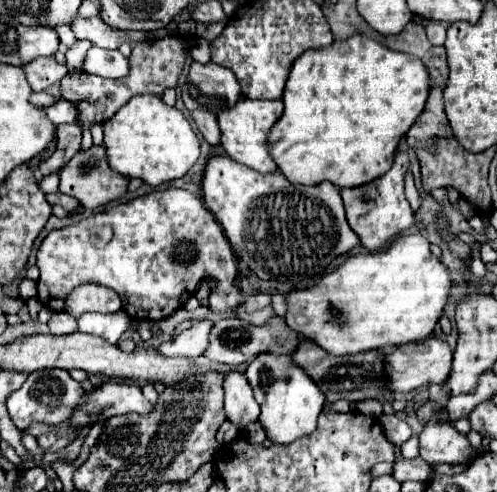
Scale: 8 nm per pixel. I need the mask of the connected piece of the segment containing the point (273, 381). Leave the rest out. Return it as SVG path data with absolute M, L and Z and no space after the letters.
M259 355L249 363L245 375L253 387L255 401L261 407L259 423L273 443L289 445L295 439L315 431L317 417L325 405L325 397L309 379L309 375L291 363L291 355Z

